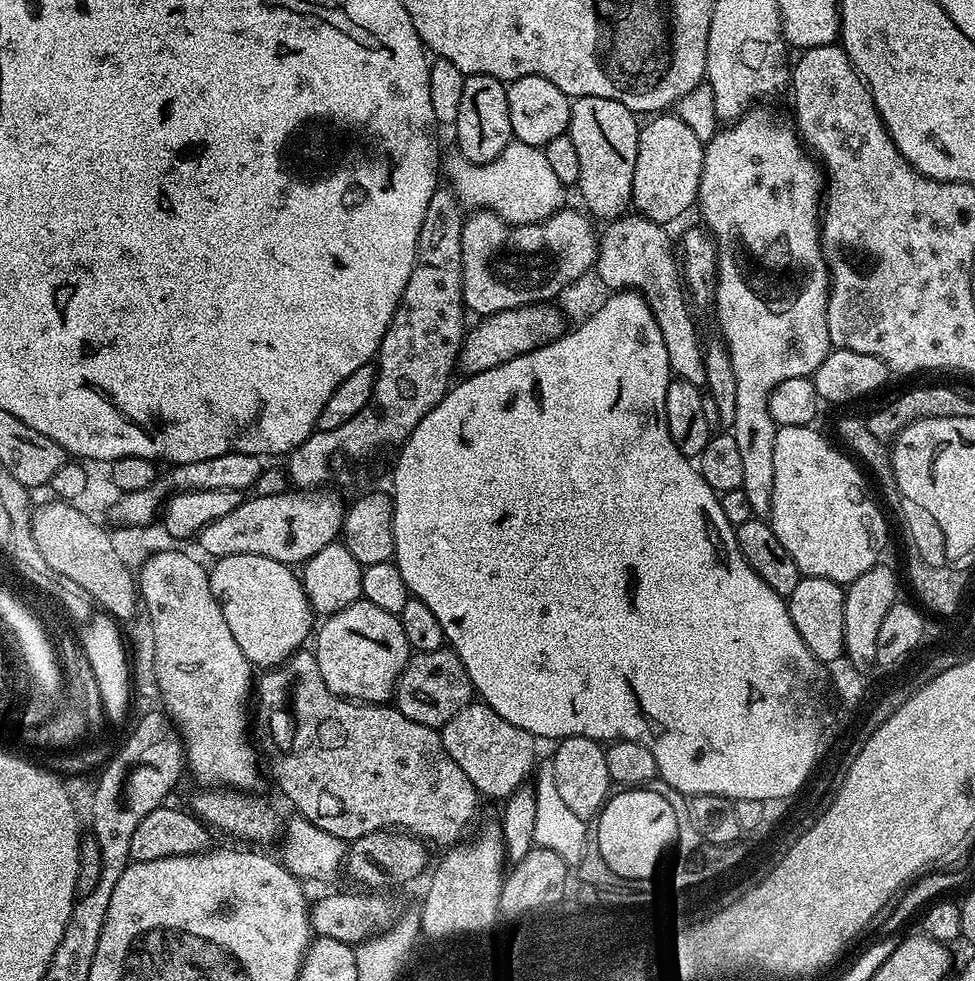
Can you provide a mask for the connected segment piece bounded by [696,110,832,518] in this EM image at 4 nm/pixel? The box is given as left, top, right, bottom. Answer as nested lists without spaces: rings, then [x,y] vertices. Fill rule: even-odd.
[[[749,110],[725,130],[717,130],[711,140],[704,146],[704,165],[702,178],[698,186],[698,209],[703,227],[711,232],[716,246],[716,324],[720,327],[719,339],[730,354],[730,363],[734,366],[734,382],[738,382],[738,402],[734,406],[734,422],[730,435],[734,442],[738,442],[738,451],[742,457],[742,486],[740,489],[746,494],[750,502],[753,517],[764,518],[772,511],[772,495],[774,494],[774,438],[778,425],[774,418],[770,418],[768,399],[774,390],[786,378],[811,377],[822,366],[824,359],[832,348],[830,334],[826,330],[826,306],[828,305],[828,266],[824,263],[824,254],[820,250],[820,229],[822,227],[822,193],[826,188],[826,176],[821,165],[810,155],[809,149],[802,143],[795,127],[791,123],[783,124],[775,120],[768,112]]]

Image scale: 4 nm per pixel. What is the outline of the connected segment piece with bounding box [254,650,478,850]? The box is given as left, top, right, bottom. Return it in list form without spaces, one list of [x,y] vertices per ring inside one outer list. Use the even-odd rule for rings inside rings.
[[[312,650],[292,653],[288,659],[267,669],[263,675],[264,677],[261,680],[259,677],[254,688],[258,700],[260,696],[260,716],[264,719],[260,728],[264,732],[272,732],[277,728],[277,760],[272,772],[276,775],[276,784],[280,787],[281,794],[297,808],[295,811],[300,818],[309,820],[318,829],[324,830],[327,834],[333,835],[334,838],[343,842],[360,839],[363,835],[368,835],[380,829],[399,830],[401,833],[408,833],[409,836],[414,836],[423,841],[425,845],[437,844],[440,850],[447,850],[465,839],[464,831],[471,826],[472,819],[476,816],[478,793],[476,787],[470,782],[470,778],[466,778],[466,774],[462,774],[462,766],[458,766],[458,762],[454,762],[454,758],[450,758],[450,754],[446,754],[446,746],[442,746],[442,738],[437,729],[422,726],[422,722],[414,722],[410,718],[406,718],[406,714],[399,712],[395,706],[361,704],[359,700],[346,700],[342,696],[334,695],[326,686],[326,682],[322,682],[316,654]]]

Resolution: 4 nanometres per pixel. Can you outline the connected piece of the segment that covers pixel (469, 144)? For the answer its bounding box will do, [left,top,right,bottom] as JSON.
[456,76,514,164]

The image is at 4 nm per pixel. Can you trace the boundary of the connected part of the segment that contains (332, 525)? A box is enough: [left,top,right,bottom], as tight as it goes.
[198,490,346,566]

